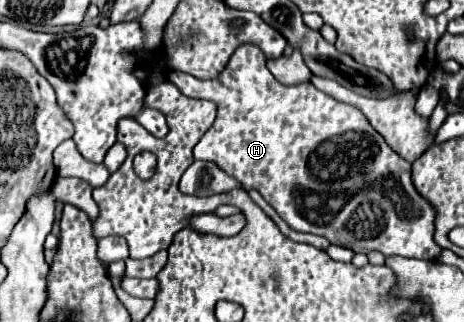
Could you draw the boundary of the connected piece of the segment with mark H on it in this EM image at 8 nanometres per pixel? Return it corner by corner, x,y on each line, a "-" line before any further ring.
251,44
241,46
233,54
219,78
199,80
191,74
169,72
169,80
185,96
205,98
217,104
213,126
193,148
195,160
215,162
221,170
235,176
245,190
257,190
293,230
325,236
331,244
363,254
379,250
385,256
435,260
443,252
433,240
435,210
415,190
411,164
389,148
359,108
333,100
313,88
311,82
297,86
277,82
267,70
261,50

